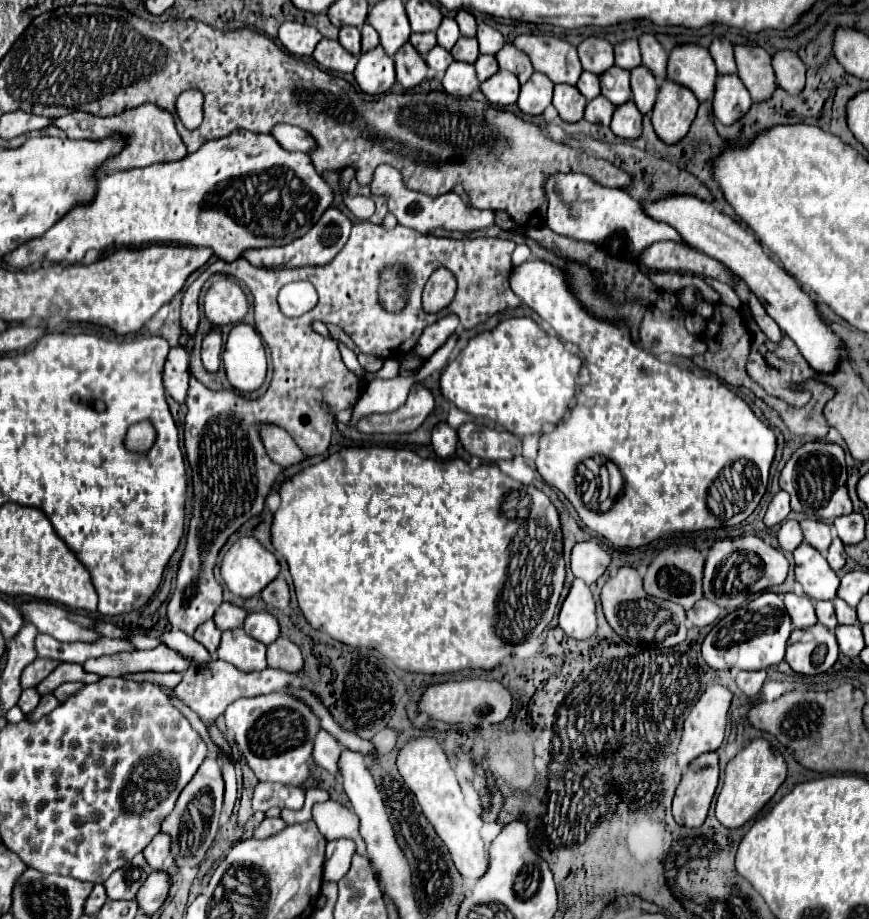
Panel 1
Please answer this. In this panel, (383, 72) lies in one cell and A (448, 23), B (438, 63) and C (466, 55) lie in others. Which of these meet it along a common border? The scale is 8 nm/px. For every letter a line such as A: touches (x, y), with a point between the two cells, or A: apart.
A: apart
B: apart
C: apart

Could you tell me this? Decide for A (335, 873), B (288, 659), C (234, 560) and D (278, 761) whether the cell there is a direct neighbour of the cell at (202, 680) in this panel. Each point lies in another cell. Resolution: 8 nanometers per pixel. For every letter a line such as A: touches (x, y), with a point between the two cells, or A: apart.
A: apart
B: touches (283, 670)
C: apart
D: touches (250, 696)

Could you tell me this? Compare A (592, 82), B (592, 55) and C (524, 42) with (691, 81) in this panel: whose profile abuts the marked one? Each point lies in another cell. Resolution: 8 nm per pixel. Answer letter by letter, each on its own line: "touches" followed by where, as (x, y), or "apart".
A: apart
B: apart
C: apart

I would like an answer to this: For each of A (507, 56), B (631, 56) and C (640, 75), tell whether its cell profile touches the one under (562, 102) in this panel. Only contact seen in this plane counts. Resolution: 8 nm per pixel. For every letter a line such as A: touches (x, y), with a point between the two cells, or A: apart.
A: apart
B: apart
C: apart

